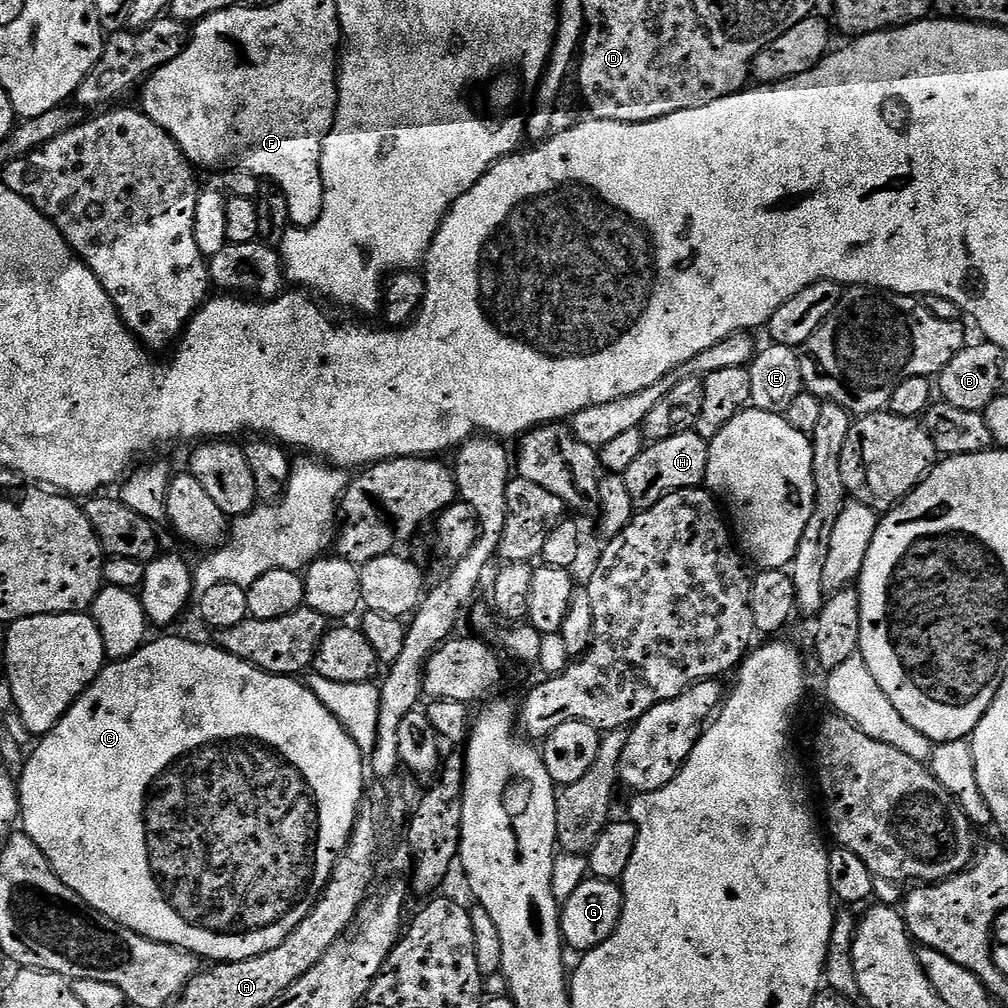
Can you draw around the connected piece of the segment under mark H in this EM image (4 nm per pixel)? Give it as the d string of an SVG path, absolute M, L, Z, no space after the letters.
M695 430L651 441L622 473L624 488L630 490L633 505L643 510L671 492L701 487L706 481L708 446L709 441L702 439Z

